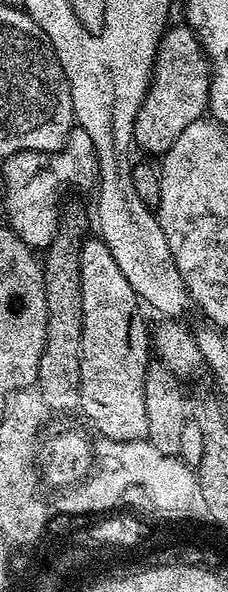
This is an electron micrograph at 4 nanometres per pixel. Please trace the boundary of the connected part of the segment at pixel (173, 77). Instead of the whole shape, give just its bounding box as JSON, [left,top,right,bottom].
[133,23,212,155]

